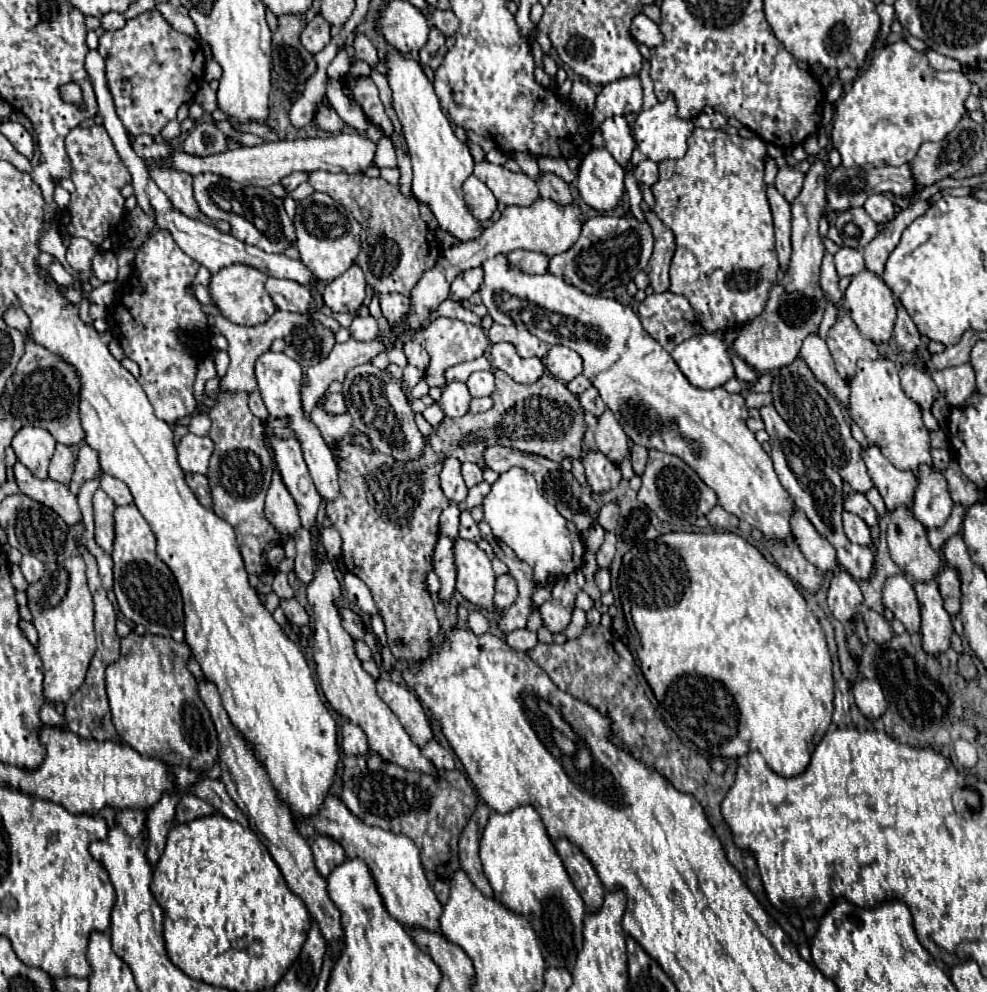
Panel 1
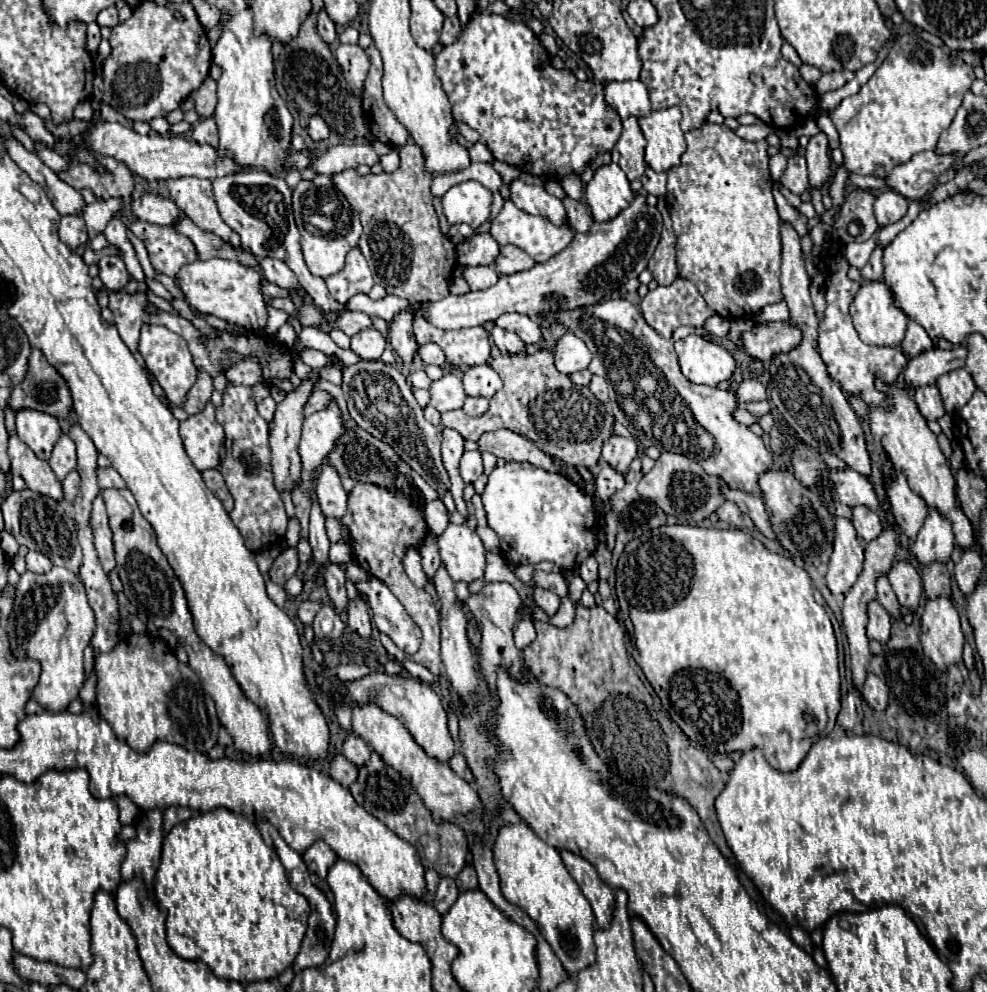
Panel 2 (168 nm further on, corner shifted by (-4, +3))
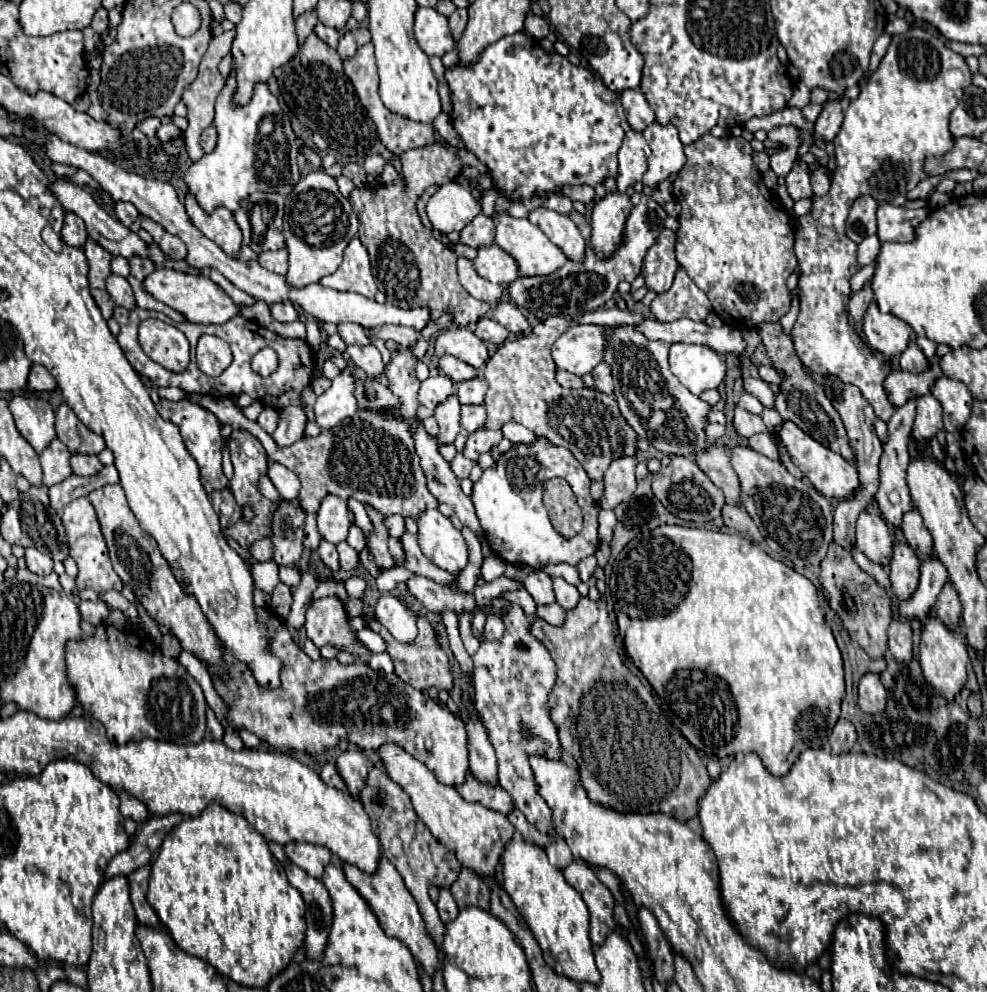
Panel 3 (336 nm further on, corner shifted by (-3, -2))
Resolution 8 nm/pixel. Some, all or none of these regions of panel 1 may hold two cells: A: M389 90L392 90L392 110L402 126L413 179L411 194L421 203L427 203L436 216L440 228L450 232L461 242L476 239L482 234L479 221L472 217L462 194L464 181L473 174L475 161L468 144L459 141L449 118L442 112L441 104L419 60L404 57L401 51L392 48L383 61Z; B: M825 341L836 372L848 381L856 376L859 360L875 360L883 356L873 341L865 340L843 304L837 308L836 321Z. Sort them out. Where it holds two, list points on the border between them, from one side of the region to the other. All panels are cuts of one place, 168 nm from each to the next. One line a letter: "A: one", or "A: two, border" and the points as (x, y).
A: one
B: one

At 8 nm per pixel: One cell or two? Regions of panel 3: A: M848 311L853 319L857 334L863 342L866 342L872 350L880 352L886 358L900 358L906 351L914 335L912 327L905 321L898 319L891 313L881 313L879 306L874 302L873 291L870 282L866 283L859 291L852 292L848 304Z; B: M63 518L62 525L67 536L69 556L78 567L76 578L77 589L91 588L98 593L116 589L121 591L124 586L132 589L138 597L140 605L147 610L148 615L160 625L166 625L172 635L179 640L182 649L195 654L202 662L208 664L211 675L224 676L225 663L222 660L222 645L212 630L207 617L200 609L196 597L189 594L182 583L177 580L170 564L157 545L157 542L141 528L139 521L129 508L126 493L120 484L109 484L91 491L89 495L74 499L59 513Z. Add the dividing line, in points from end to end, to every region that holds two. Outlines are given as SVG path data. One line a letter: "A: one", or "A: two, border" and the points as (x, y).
A: two, border (873, 302), (866, 308), (863, 314), (861, 330), (866, 341)
B: two, border (86, 496), (94, 508), (112, 569), (124, 585)

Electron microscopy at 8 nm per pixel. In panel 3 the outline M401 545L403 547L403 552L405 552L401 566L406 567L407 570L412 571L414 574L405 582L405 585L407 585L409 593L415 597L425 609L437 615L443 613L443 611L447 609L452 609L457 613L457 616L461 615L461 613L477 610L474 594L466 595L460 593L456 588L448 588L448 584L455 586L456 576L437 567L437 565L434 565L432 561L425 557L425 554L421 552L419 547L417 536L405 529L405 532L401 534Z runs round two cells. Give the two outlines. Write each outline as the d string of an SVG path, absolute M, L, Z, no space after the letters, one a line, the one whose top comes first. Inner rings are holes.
M407 529L401 534L401 545L403 552L405 552L401 564L402 567L406 567L413 574L428 577L428 579L443 584L444 586L448 586L448 584L455 586L456 576L437 567L437 565L434 565L432 561L425 557L425 554L421 552L419 547L417 536L407 531Z
M414 574L407 582L409 593L415 597L425 609L437 615L447 609L452 609L458 615L461 613L477 610L474 594L460 593L456 588L448 588L443 584L436 583L428 577Z

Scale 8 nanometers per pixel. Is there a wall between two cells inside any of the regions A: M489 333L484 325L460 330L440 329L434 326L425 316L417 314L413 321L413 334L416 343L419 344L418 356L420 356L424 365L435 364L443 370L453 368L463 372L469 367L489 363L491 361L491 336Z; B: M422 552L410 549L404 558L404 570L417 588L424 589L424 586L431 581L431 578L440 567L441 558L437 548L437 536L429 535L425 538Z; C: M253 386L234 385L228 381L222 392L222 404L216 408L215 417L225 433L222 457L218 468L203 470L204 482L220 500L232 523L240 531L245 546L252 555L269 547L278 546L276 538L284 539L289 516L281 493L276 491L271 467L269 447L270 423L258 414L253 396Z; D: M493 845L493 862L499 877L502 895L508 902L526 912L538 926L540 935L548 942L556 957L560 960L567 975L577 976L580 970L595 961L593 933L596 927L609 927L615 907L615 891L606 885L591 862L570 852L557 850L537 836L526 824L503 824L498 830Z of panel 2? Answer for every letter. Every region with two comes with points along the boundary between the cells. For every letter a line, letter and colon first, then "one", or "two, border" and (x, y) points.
A: two, border (419, 345), (428, 342), (435, 343), (443, 351), (446, 363), (450, 367)
B: two, border (422, 552), (421, 566), (430, 579)
C: two, border (218, 468), (233, 502), (229, 513)
D: two, border (559, 851), (558, 853), (563, 864), (591, 907), (596, 926)

